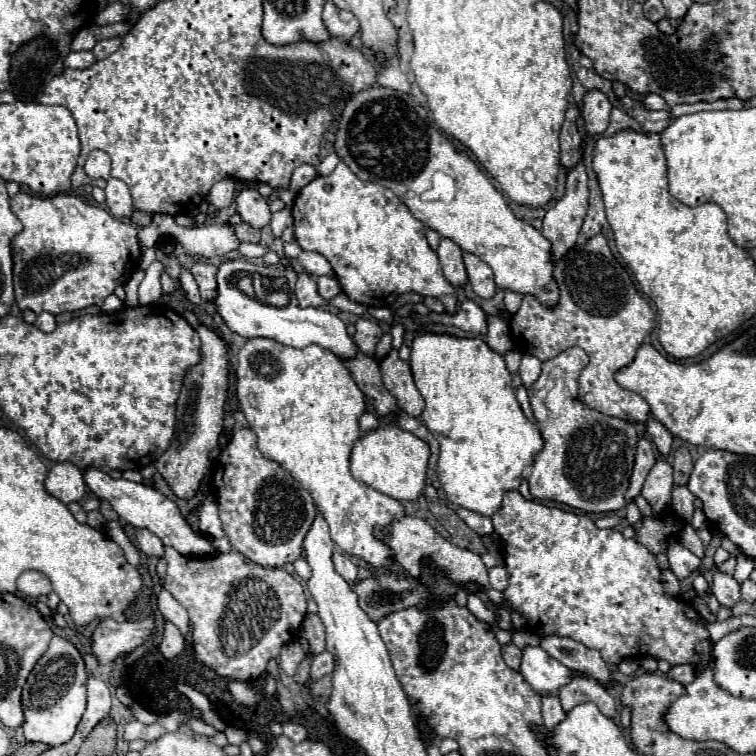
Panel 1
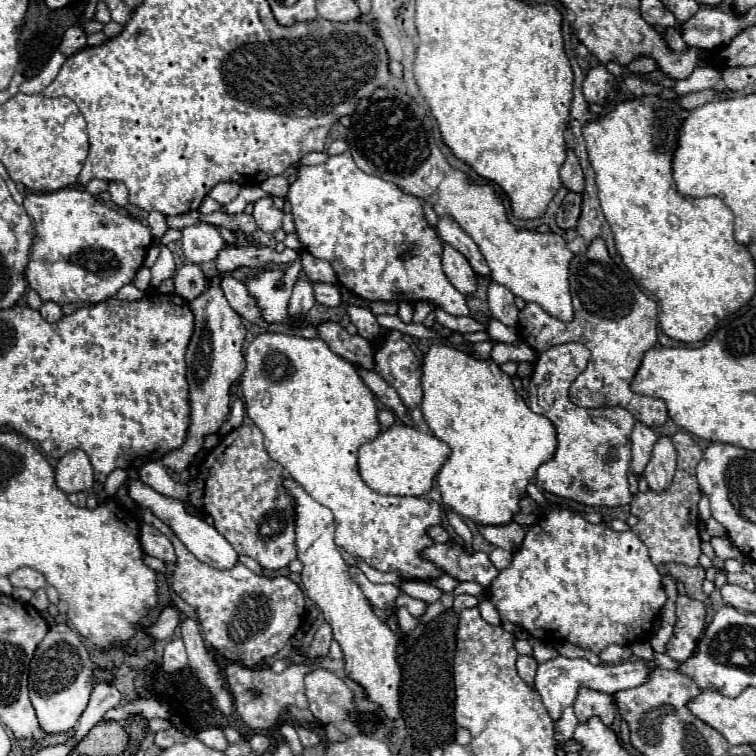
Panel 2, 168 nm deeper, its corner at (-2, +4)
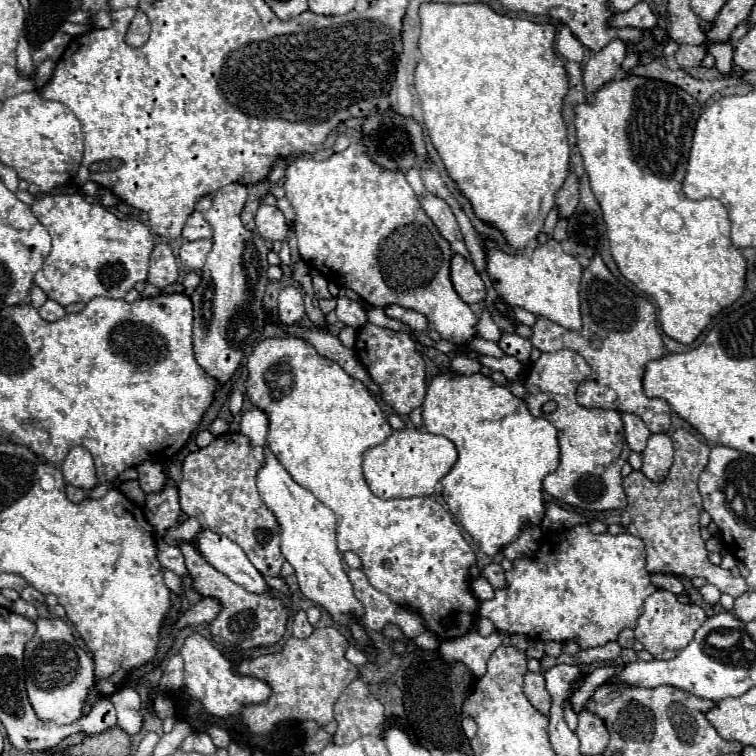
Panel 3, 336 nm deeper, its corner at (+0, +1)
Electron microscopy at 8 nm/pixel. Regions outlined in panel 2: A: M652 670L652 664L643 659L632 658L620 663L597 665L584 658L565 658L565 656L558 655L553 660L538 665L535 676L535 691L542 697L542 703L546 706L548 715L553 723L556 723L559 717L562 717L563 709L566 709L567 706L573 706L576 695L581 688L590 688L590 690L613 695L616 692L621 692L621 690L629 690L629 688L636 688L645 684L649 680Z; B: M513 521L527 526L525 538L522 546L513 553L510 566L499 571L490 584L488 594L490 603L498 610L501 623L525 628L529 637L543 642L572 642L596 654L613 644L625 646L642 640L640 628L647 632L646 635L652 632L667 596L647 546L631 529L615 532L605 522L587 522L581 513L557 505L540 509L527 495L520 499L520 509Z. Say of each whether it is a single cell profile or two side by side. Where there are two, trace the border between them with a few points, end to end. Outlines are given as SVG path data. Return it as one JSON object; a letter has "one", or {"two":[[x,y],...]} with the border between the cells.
{"A":"one","B":"one"}

